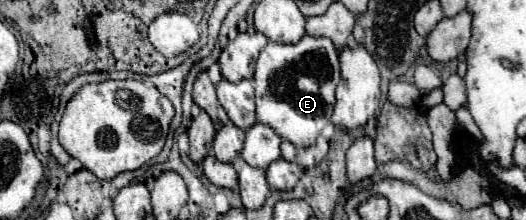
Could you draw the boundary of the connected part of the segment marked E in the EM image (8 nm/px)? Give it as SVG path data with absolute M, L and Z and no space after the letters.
M305 34L297 44L267 42L255 64L257 122L271 126L283 140L295 146L311 146L331 122L335 86L341 80L337 48L323 36Z

